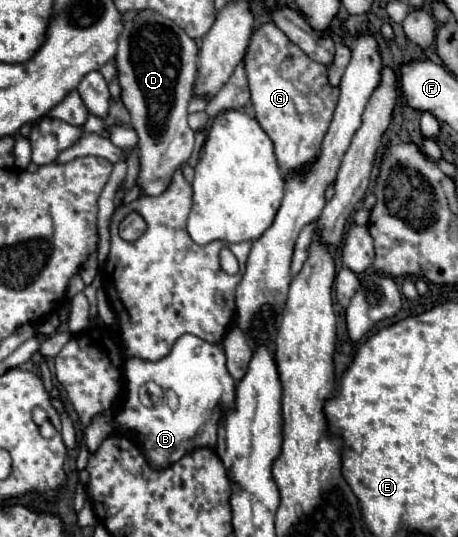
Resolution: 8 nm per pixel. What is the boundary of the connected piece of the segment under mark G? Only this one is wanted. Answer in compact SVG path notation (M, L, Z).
M265 22L253 32L245 54L245 72L255 118L275 146L281 172L301 170L319 156L321 140L337 106L339 88L329 86L327 68L313 62L273 22Z

